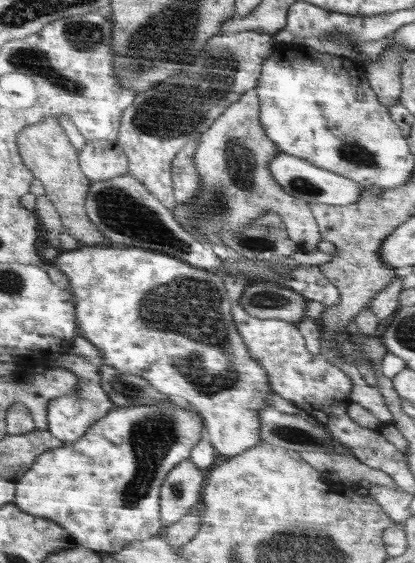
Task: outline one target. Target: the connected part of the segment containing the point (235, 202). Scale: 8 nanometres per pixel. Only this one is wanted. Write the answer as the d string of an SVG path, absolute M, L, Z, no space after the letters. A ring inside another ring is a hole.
M249 90L248 93L246 93L243 97L240 98L239 101L236 103L233 103L231 106L228 106L227 109L225 109L225 112L223 116L220 118L217 118L216 122L213 122L212 126L209 126L209 129L205 130L204 133L201 133L201 136L199 138L199 146L197 146L197 152L201 152L201 156L195 156L195 158L201 158L201 162L196 162L197 168L199 168L199 175L201 175L201 188L199 188L199 194L189 202L189 204L183 204L181 206L181 210L179 208L171 208L170 210L173 213L173 217L175 217L178 222L180 222L180 226L184 228L184 230L187 230L193 237L197 238L197 240L200 241L201 237L208 238L211 240L211 242L219 243L219 230L222 230L223 228L227 228L228 230L233 230L234 233L236 233L237 230L242 230L243 228L246 228L250 222L253 220L256 220L257 217L261 217L261 215L265 215L267 211L273 211L274 213L277 213L282 219L283 222L286 224L289 238L292 239L293 242L297 243L300 250L306 251L306 252L317 252L317 244L321 242L321 233L320 228L316 224L316 217L311 211L311 205L308 204L308 202L305 202L303 200L297 200L297 198L293 197L289 193L285 193L285 190L281 188L281 185L273 179L273 174L271 174L271 171L269 171L269 162L277 156L279 150L277 148L277 145L268 137L268 135L265 134L264 127L261 126L261 120L260 120L260 100L257 98L257 94L255 90Z

